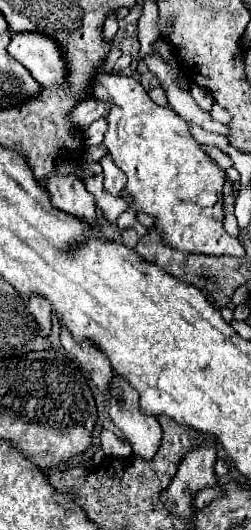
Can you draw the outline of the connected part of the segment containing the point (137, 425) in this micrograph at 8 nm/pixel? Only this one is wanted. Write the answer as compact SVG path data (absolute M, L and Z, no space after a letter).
M115 374L109 384L107 400L109 414L123 432L125 440L129 440L133 452L145 460L151 460L161 442L161 426L155 416L143 416L139 410L139 392Z

